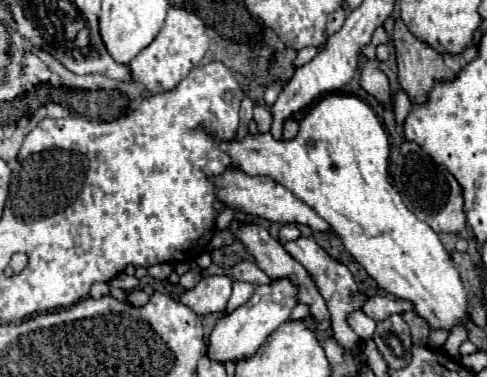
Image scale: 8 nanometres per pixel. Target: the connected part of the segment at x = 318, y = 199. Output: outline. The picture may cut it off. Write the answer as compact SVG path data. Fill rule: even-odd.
M330 95L330 97L320 99L320 101L316 103L316 107L312 107L310 113L300 121L300 131L298 131L298 135L296 135L292 141L276 141L276 139L272 139L270 133L260 133L260 135L256 135L256 137L248 135L248 137L246 137L244 141L240 141L240 143L238 143L238 141L222 143L222 149L232 157L232 161L234 161L246 175L252 175L252 177L254 177L254 175L272 177L274 181L278 181L278 183L282 183L284 187L288 187L288 189L290 189L298 199L302 199L306 205L310 205L322 219L326 219L326 221L332 225L332 229L336 231L336 235L344 241L344 247L348 249L348 253L366 269L366 273L368 273L382 289L386 289L386 291L392 293L394 297L410 301L410 303L414 305L414 311L416 311L422 319L426 319L426 323L430 325L430 329L444 329L444 331L450 333L456 325L468 325L468 323L470 323L468 301L466 301L466 289L464 289L462 277L460 277L458 269L454 267L454 263L452 263L448 251L444 249L440 237L438 237L424 221L420 221L420 219L402 203L400 193L390 185L390 181L388 181L388 155L390 155L388 137L386 137L386 133L384 133L380 121L378 121L378 117L374 115L374 111L372 111L362 99L358 99L358 97L348 97L348 95Z

